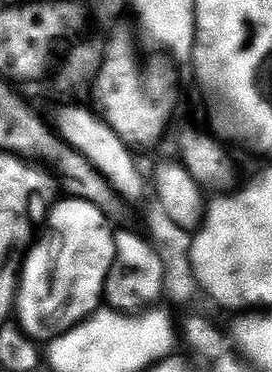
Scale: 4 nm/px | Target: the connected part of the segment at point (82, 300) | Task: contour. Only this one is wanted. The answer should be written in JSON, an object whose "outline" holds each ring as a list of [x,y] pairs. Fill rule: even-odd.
{"outline":[[[74,198],[60,199],[48,211],[43,237],[41,232],[24,259],[17,293],[17,323],[32,340],[50,342],[100,311],[103,287],[115,257],[116,229],[111,228],[107,219],[108,213],[102,212],[95,204]]]}

